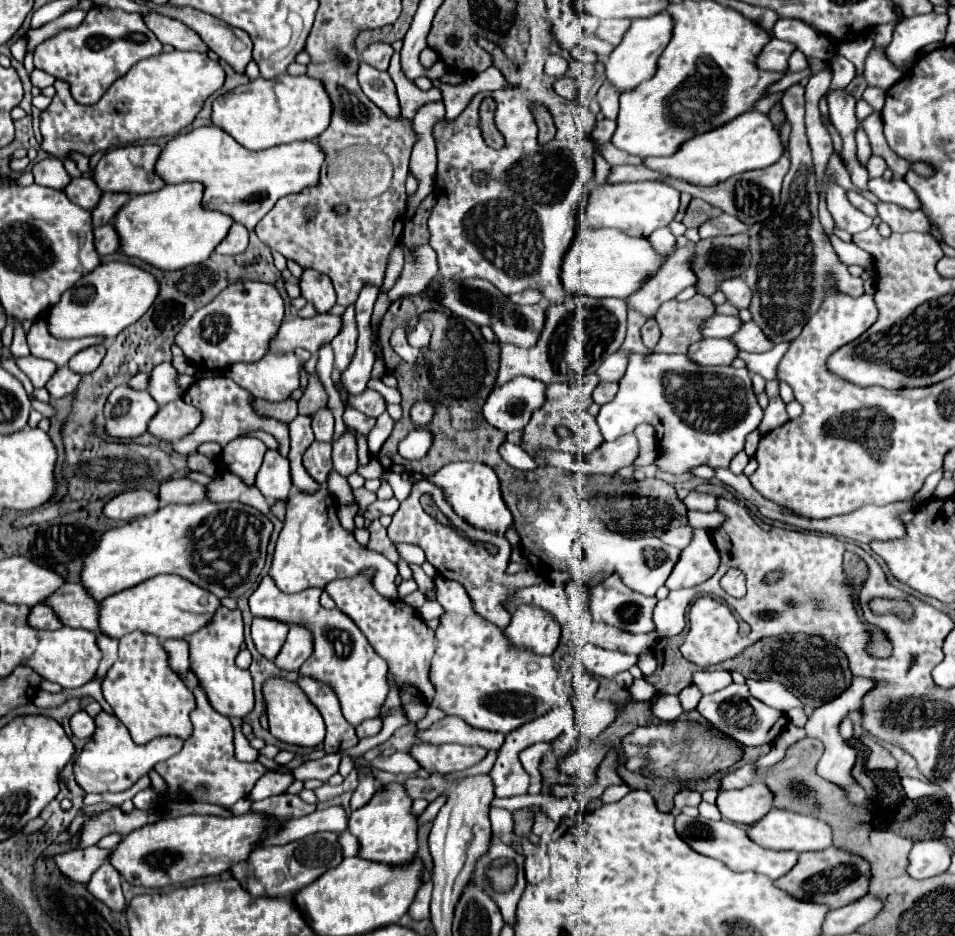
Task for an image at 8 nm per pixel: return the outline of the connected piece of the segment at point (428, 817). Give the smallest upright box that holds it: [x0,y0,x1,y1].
[419,794,447,824]

